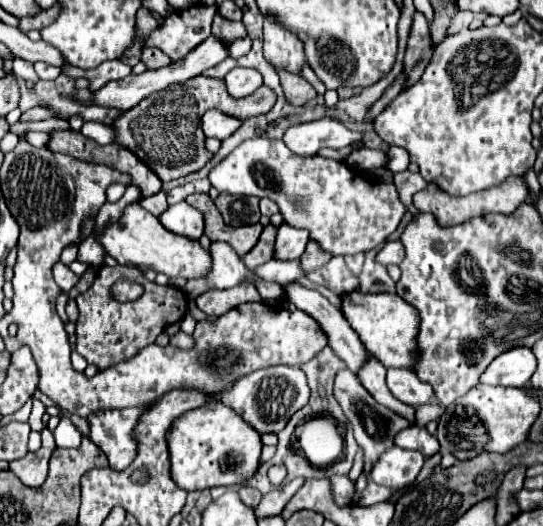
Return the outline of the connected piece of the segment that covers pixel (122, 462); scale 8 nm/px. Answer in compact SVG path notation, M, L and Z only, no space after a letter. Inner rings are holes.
M104 409L88 415L88 425L90 425L88 439L106 453L112 469L126 469L130 461L134 461L136 441L132 439L132 429L138 423L138 417L142 415L142 411L144 409Z

